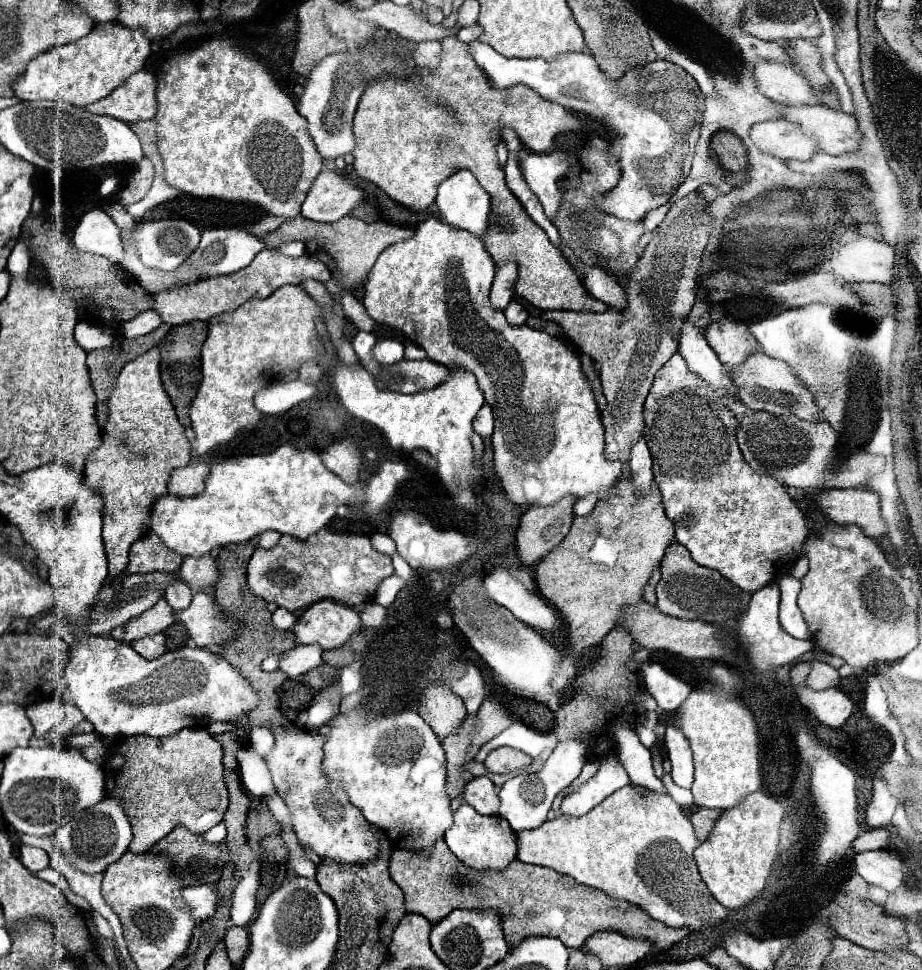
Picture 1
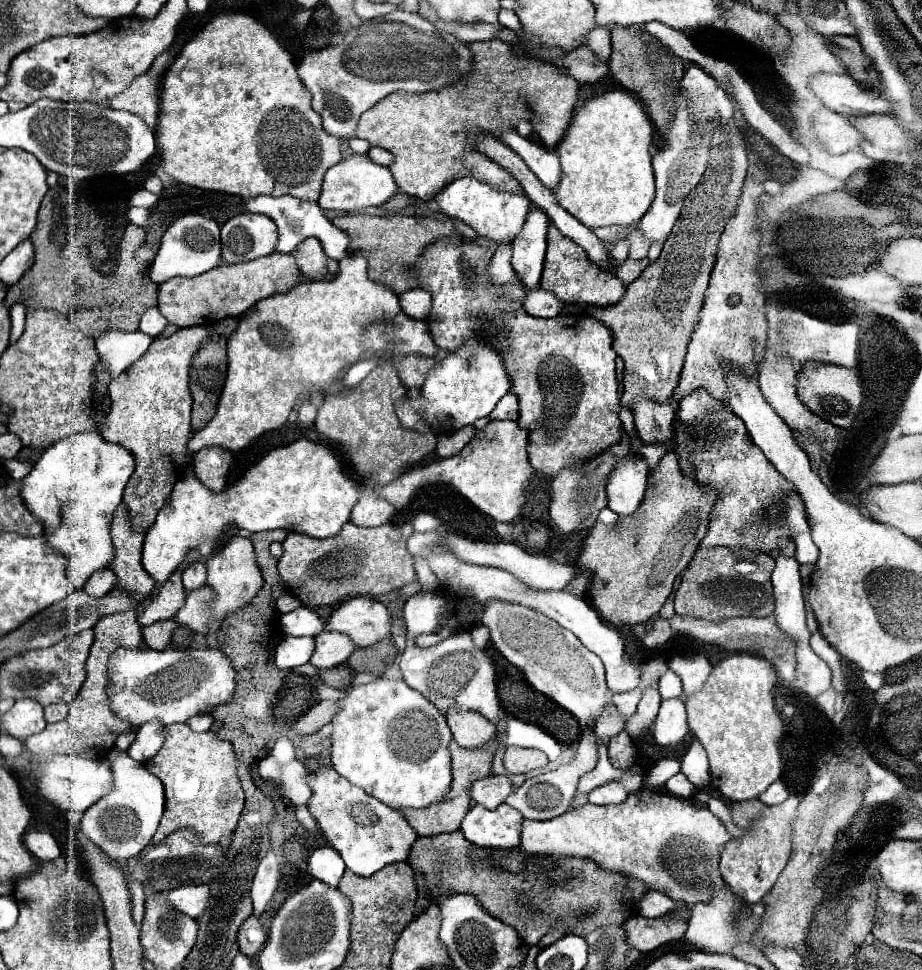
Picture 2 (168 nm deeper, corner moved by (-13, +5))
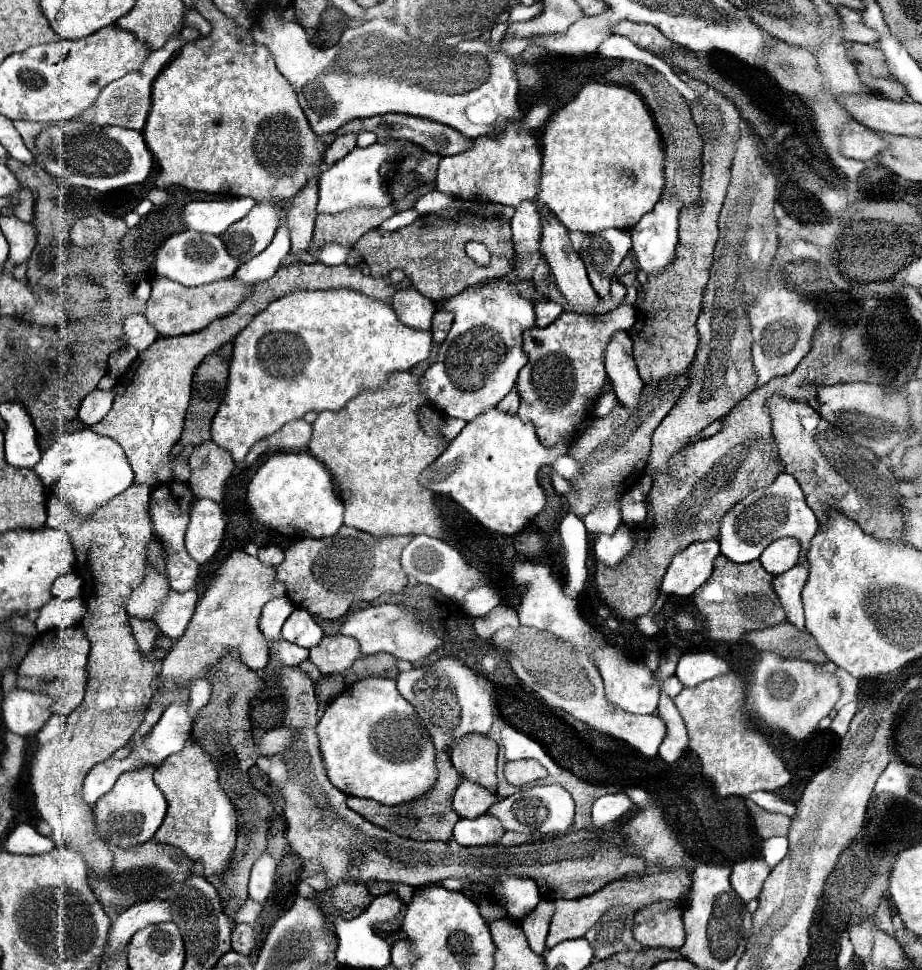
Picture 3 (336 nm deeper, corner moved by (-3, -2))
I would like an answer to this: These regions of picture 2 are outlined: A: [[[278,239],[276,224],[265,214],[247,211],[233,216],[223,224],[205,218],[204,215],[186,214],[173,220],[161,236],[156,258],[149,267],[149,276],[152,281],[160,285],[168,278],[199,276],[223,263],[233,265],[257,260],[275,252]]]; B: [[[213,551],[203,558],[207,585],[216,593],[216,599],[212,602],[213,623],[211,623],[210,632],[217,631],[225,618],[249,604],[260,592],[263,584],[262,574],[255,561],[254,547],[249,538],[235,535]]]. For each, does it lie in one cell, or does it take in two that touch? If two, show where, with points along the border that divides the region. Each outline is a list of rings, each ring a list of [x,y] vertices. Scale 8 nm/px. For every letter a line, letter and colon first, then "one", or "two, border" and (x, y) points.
A: two, border (220, 224), (220, 259), (223, 262)
B: one

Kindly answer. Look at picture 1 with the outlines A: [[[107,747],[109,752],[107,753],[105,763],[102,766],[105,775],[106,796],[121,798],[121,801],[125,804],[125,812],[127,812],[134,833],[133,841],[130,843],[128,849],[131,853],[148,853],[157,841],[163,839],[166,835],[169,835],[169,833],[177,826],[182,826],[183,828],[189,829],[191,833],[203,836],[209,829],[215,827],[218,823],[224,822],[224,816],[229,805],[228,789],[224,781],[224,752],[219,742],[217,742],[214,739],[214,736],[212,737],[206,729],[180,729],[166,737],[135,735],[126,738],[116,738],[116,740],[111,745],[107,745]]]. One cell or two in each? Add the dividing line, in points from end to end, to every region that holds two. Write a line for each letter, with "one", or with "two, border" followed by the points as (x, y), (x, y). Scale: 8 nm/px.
A: one

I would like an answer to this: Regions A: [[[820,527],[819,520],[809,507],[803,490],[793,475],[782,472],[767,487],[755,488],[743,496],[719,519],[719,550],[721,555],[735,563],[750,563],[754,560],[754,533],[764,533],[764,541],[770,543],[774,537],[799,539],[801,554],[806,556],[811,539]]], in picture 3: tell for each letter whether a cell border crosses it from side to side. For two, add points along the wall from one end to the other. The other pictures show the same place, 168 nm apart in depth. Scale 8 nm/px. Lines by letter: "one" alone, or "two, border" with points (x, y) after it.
A: one

